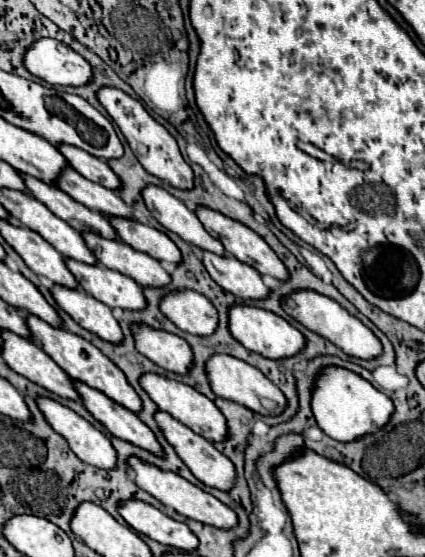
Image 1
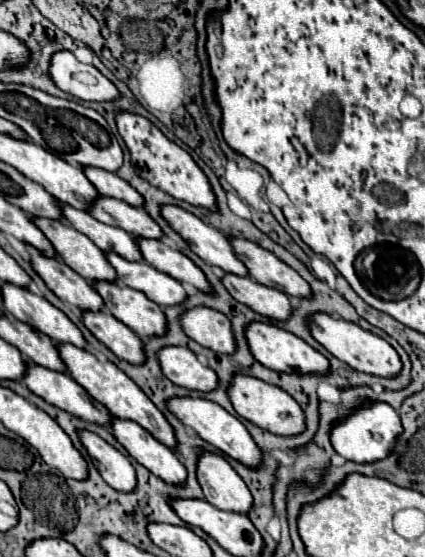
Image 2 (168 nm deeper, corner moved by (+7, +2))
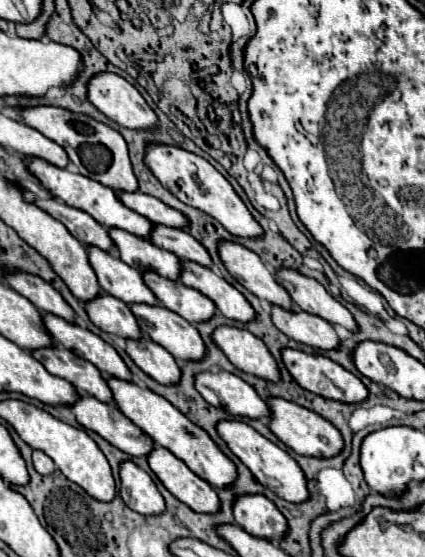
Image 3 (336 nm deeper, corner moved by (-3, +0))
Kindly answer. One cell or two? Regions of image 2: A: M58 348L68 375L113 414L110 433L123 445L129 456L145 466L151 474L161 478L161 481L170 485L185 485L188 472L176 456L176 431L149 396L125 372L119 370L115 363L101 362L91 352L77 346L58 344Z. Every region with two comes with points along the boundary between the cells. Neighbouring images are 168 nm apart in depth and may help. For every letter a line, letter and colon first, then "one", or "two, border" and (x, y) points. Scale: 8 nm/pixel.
A: two, border (114, 417), (136, 422), (164, 445), (175, 451)

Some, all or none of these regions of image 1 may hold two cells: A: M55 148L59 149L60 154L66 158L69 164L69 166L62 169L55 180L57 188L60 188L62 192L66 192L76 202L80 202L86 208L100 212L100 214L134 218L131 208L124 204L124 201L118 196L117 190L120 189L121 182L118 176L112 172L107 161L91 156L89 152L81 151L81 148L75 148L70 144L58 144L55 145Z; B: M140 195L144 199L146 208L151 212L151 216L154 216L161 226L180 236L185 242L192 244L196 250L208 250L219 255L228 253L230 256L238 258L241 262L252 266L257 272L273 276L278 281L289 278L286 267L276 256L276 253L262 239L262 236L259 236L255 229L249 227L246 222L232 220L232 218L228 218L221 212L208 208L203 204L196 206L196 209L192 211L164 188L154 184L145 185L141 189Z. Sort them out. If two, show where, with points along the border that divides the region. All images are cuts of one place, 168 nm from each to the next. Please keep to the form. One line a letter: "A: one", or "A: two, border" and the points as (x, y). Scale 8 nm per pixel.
A: two, border (69, 165), (81, 175), (116, 191)
B: two, border (194, 211), (201, 225), (223, 245), (225, 252)

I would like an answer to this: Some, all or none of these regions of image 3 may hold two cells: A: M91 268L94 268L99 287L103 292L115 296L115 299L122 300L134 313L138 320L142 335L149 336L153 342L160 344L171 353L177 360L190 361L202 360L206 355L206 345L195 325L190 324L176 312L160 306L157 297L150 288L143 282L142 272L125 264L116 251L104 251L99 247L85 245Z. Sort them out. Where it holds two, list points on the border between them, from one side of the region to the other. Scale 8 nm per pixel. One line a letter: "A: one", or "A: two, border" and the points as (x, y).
A: two, border (127, 304), (144, 302), (158, 305)

